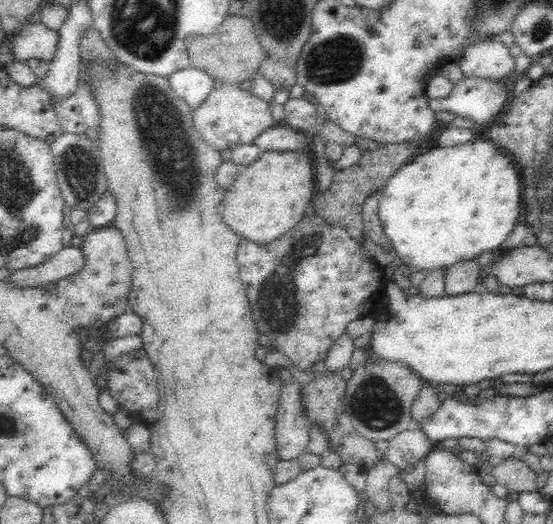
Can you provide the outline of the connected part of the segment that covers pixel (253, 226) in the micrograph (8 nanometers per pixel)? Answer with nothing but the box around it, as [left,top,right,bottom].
[219,150,315,245]

